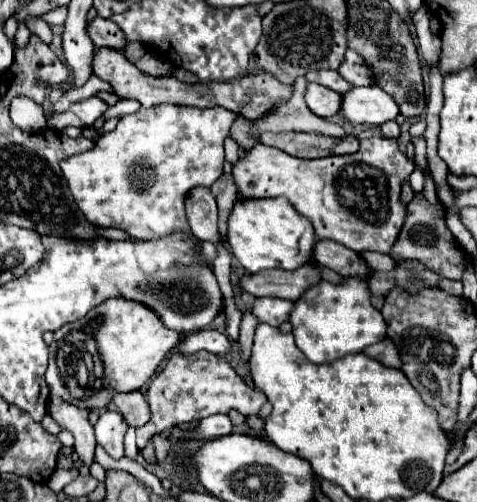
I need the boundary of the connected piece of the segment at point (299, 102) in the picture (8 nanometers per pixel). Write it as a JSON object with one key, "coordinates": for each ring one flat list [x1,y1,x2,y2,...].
{"coordinates":[[301,78,295,86,295,92,289,100,285,100,283,104,273,106,269,114,263,114,257,120,249,120,251,122,251,132,253,134,261,134,261,132,285,132,285,130,297,130,297,132,321,132,327,136,345,136,347,132,333,124,327,122,325,118,315,116,313,112,309,112,303,94,305,92,305,78]]}

